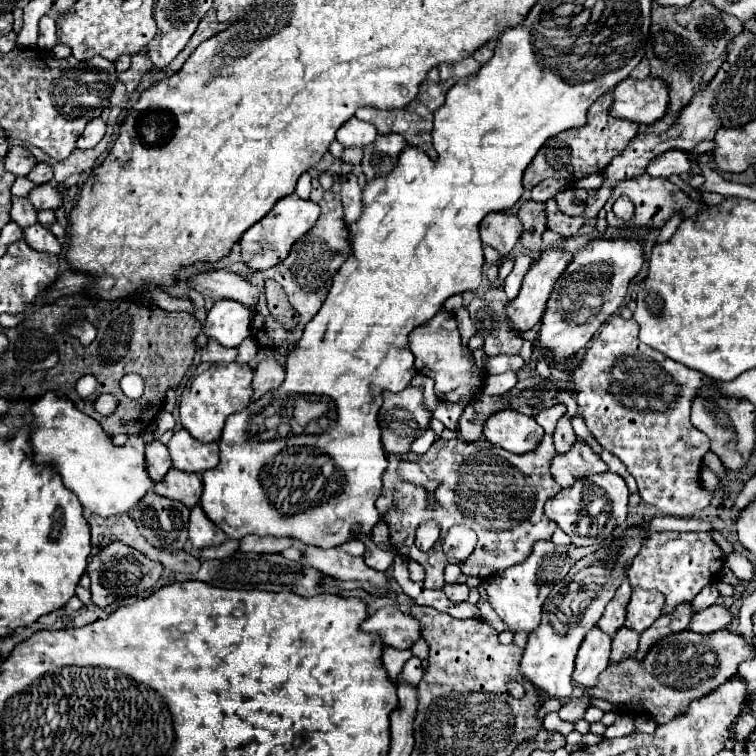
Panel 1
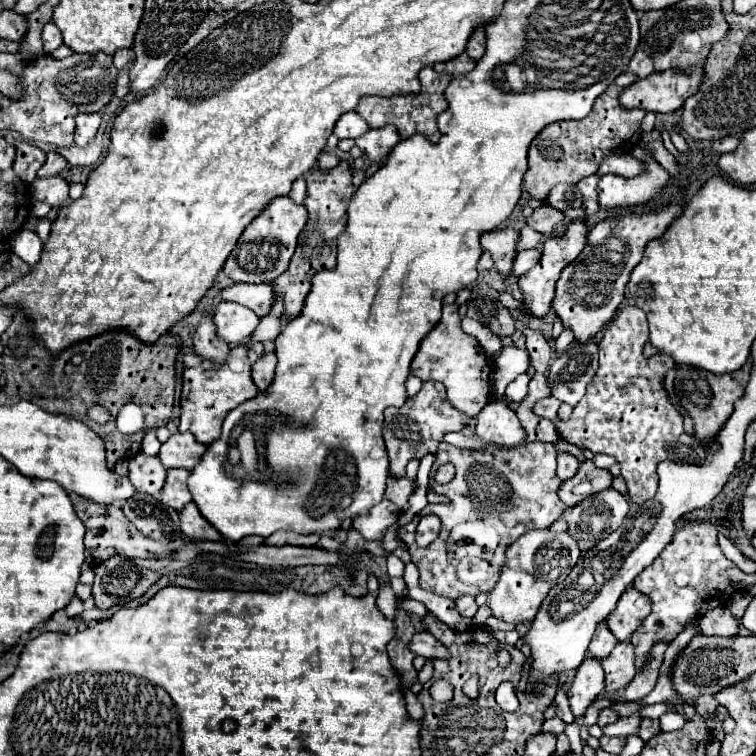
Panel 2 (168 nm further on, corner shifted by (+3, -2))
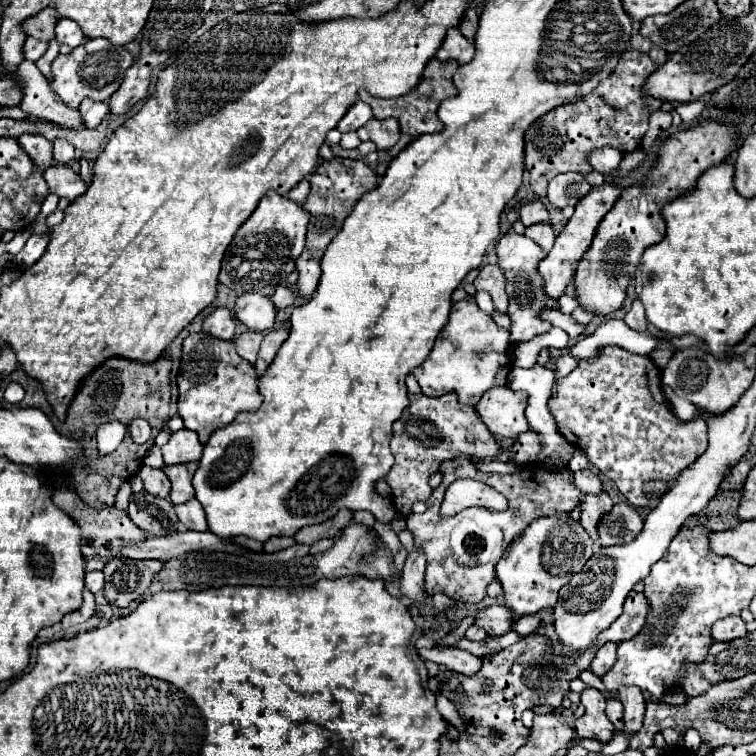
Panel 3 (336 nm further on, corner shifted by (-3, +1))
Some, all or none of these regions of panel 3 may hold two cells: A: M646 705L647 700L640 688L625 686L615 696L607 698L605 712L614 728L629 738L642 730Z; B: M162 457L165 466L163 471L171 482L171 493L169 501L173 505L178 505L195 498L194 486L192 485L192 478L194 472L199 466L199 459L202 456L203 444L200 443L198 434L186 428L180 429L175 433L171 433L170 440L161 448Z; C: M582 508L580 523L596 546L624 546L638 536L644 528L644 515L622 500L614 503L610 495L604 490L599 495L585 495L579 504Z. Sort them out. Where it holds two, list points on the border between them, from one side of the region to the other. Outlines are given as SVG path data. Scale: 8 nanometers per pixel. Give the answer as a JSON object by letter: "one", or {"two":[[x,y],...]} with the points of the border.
{"A":{"two":[[615,695],[622,705],[622,725],[620,730]]},"B":{"two":[[198,461],[190,460],[188,462],[165,465]]},"C":{"two":[[615,503],[599,521],[598,545]]}}

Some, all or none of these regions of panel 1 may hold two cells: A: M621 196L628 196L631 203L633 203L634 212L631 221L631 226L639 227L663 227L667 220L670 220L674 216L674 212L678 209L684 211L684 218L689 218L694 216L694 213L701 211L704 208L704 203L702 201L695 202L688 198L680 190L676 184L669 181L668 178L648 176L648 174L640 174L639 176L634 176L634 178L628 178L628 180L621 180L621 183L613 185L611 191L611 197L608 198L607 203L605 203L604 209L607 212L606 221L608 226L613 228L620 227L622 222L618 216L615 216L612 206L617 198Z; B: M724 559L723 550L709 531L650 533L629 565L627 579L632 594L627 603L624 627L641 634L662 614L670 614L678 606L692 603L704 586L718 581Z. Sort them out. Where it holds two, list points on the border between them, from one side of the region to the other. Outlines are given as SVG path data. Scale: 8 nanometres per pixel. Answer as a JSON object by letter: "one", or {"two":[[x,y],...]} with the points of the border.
{"A":"one","B":{"two":[[632,587],[657,590],[664,600],[662,603],[662,613]]}}

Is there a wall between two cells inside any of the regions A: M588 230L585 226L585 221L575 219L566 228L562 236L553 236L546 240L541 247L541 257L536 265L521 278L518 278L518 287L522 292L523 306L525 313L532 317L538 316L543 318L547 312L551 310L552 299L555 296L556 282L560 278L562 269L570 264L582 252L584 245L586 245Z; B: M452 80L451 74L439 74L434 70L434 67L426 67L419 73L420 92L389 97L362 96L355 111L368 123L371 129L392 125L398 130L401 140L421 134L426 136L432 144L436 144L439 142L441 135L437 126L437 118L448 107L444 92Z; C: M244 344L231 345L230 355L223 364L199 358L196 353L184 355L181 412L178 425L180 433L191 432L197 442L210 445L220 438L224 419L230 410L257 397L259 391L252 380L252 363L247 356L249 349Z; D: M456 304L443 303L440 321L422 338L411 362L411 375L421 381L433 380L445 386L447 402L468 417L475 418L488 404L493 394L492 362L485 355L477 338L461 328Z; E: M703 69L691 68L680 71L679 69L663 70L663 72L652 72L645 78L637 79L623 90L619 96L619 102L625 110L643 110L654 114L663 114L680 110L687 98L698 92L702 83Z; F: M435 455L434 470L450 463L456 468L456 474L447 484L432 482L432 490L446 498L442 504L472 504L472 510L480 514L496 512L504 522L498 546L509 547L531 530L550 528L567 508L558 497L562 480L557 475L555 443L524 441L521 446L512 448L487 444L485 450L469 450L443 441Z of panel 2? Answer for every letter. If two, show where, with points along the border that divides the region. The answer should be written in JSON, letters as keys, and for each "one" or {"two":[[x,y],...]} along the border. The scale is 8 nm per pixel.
{"A":"one","B":"one","C":"one","D":"one","E":"one","F":"one"}

